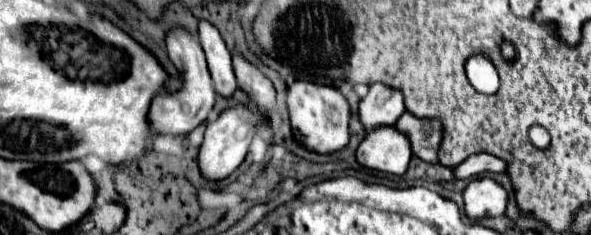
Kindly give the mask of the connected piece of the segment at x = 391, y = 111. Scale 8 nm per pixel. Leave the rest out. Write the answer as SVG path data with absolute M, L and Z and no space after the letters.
M373 84L369 94L359 104L359 116L367 130L383 124L395 124L403 112L403 92L385 84Z

